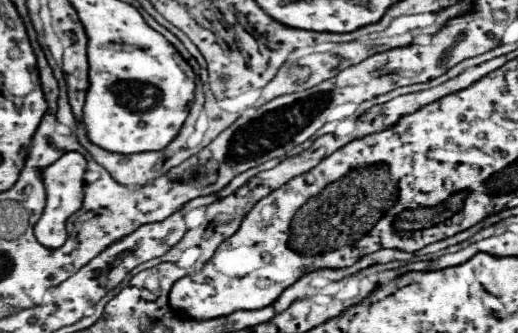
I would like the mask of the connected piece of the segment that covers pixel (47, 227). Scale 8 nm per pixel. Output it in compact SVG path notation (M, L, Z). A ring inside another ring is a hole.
M69 151L59 161L49 165L47 169L43 169L43 181L45 181L45 189L47 189L47 205L37 223L37 231L35 231L35 237L41 245L45 245L49 249L57 249L65 243L65 239L67 239L65 221L81 207L81 201L83 201L85 167L87 167L85 157L81 153Z

